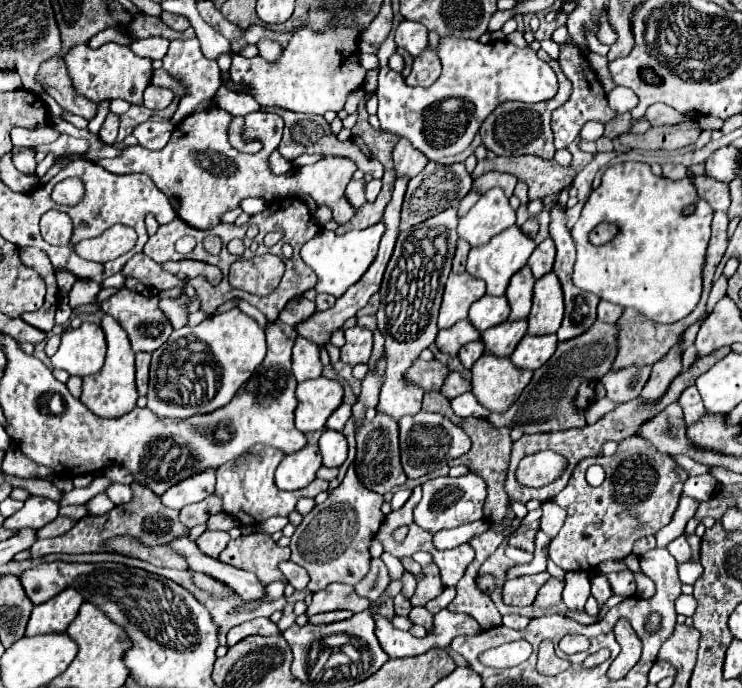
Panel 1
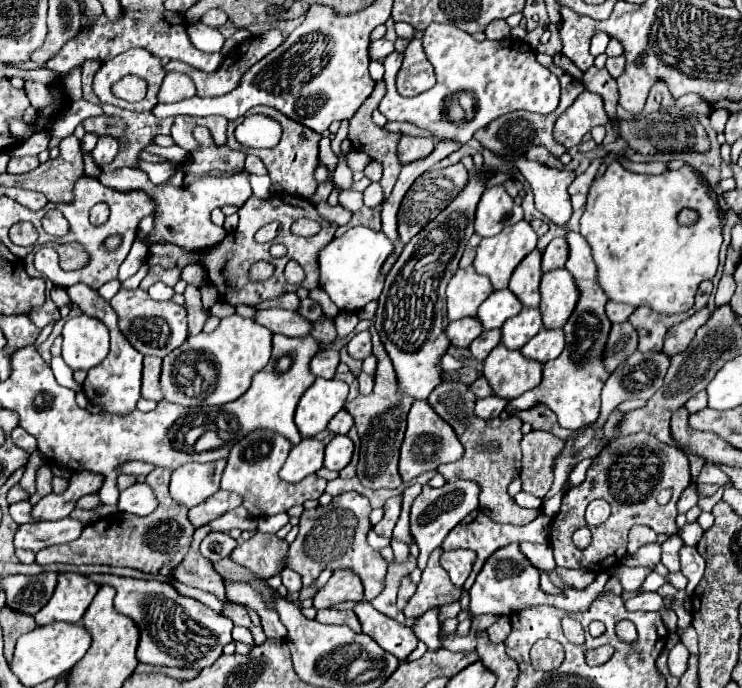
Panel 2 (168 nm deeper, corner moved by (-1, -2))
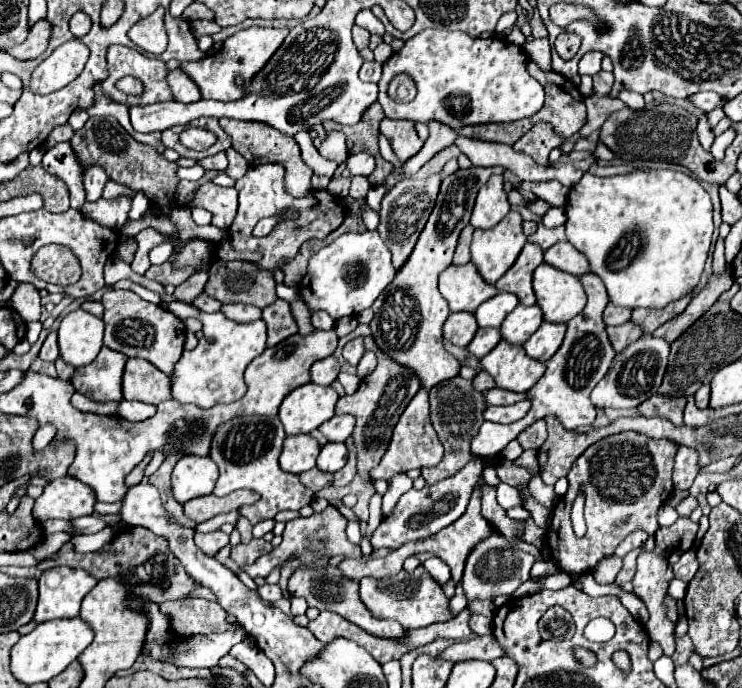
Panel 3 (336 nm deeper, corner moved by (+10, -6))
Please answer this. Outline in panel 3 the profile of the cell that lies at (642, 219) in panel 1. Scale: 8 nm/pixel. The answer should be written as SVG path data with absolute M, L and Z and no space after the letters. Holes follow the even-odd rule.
M651 170L651 172L631 172L623 176L601 178L589 172L583 174L579 184L569 192L565 204L567 210L567 240L587 256L591 272L595 272L607 288L609 302L623 308L665 308L669 302L691 294L699 284L703 266L709 254L713 234L713 205L707 198L703 186L701 190L685 186L699 184L679 170Z

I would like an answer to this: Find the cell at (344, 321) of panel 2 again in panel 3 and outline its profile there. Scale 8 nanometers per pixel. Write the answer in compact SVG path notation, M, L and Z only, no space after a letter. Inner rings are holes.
M345 316L345 318L339 318L337 322L335 322L335 332L339 334L339 336L345 336L345 334L349 334L353 328L357 326L357 320L353 318L353 316Z

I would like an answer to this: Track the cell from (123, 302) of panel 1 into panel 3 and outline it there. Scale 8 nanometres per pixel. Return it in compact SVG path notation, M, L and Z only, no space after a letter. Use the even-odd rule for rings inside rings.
M107 290L101 302L105 306L105 346L129 358L143 358L165 374L171 374L175 362L181 358L185 344L183 320L163 310L161 306L139 298L131 290Z

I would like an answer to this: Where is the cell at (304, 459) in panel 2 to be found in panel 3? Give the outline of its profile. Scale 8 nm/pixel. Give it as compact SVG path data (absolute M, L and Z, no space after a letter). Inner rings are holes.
M309 434L289 436L283 442L283 452L279 456L279 466L285 472L301 474L315 466L315 458L319 456L319 444Z

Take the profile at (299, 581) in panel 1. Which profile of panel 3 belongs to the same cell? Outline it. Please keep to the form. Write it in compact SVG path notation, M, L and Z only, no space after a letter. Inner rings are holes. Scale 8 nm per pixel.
M263 584L257 592L259 592L259 596L261 596L263 600L267 600L267 602L277 602L277 600L283 596L279 584Z

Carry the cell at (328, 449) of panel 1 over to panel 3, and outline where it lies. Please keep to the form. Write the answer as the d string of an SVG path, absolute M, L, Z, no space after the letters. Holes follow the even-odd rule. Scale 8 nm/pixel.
M327 442L321 448L321 454L317 456L317 468L325 472L337 472L345 466L345 462L347 462L347 448L345 444L337 442Z

